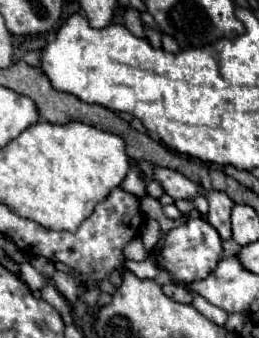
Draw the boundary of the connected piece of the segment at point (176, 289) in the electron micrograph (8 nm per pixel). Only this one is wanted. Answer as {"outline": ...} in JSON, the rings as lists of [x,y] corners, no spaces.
{"outline":[[[167,282],[167,284],[163,284],[161,288],[163,288],[163,292],[165,292],[169,298],[173,298],[175,302],[181,302],[181,304],[191,304],[191,302],[193,302],[193,296],[191,296],[191,292],[189,292],[185,286],[177,286],[177,284],[173,284],[173,282]]]}

